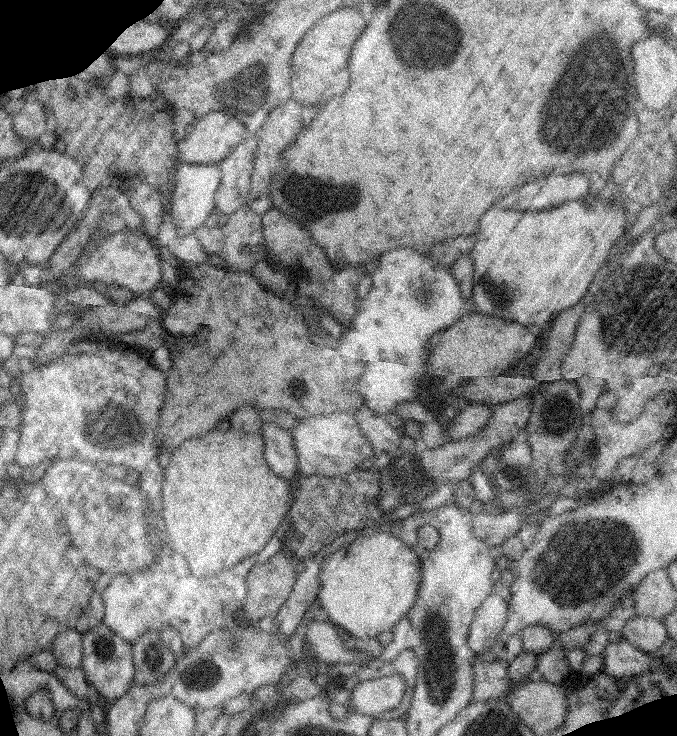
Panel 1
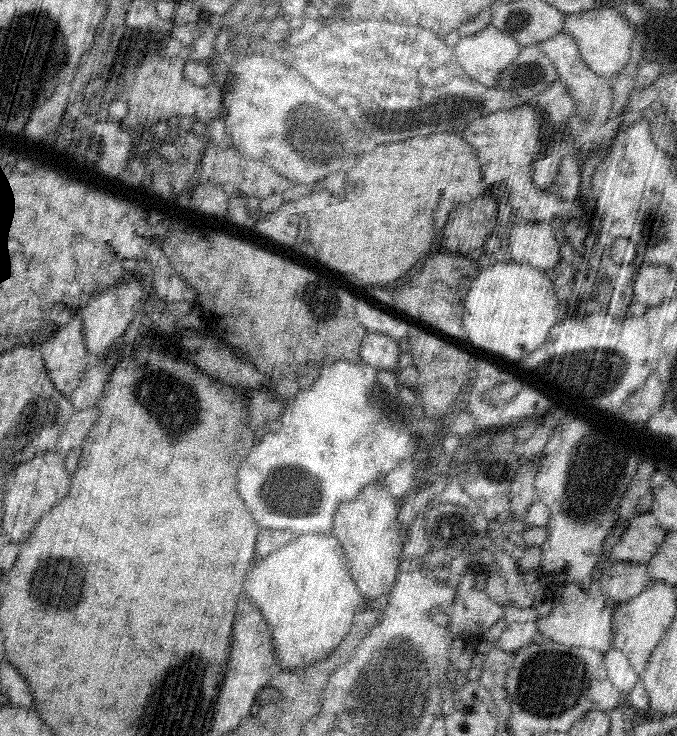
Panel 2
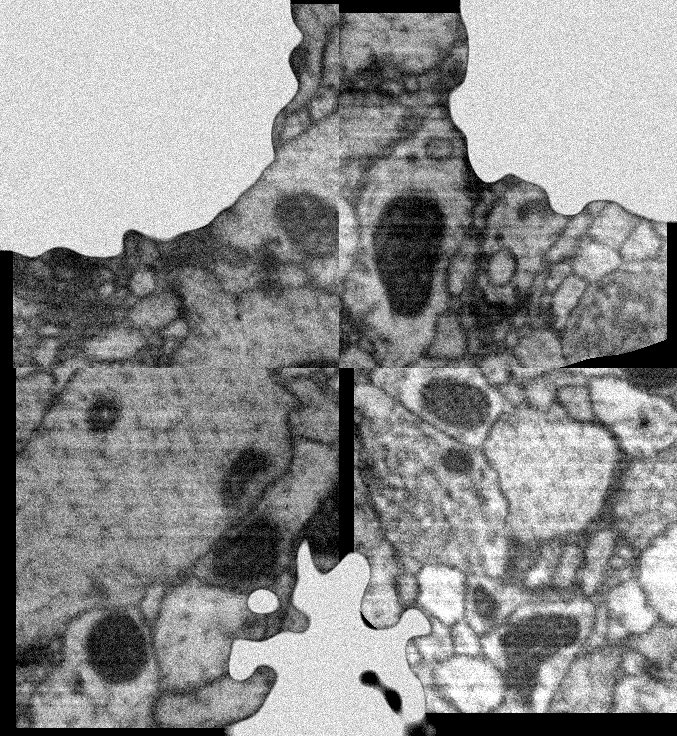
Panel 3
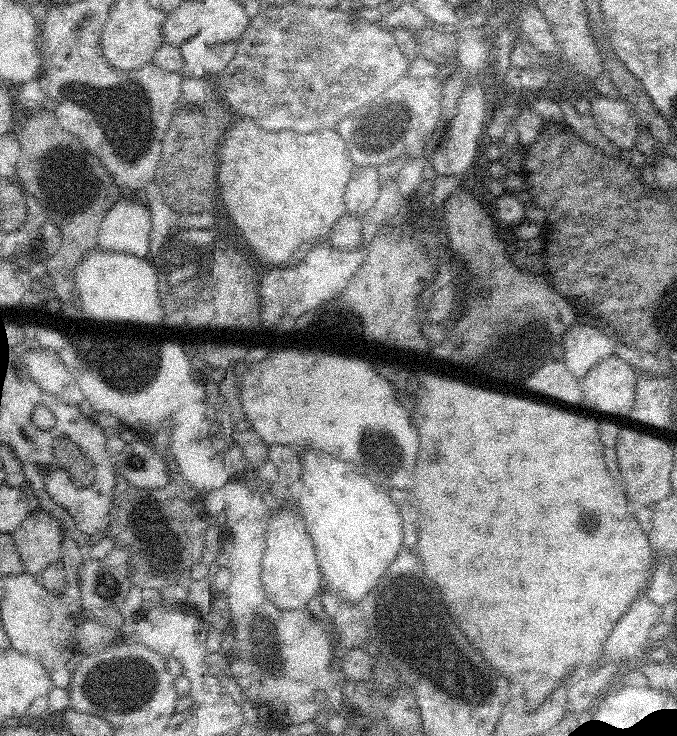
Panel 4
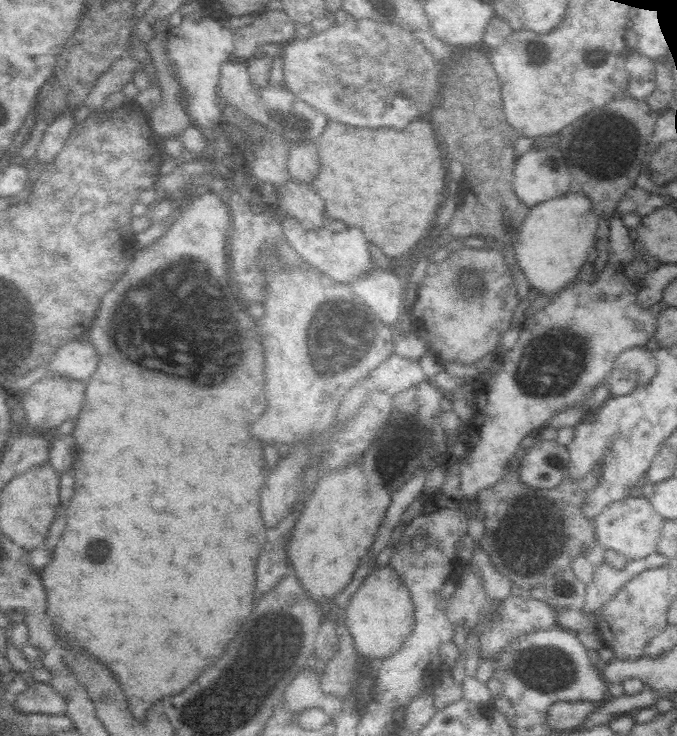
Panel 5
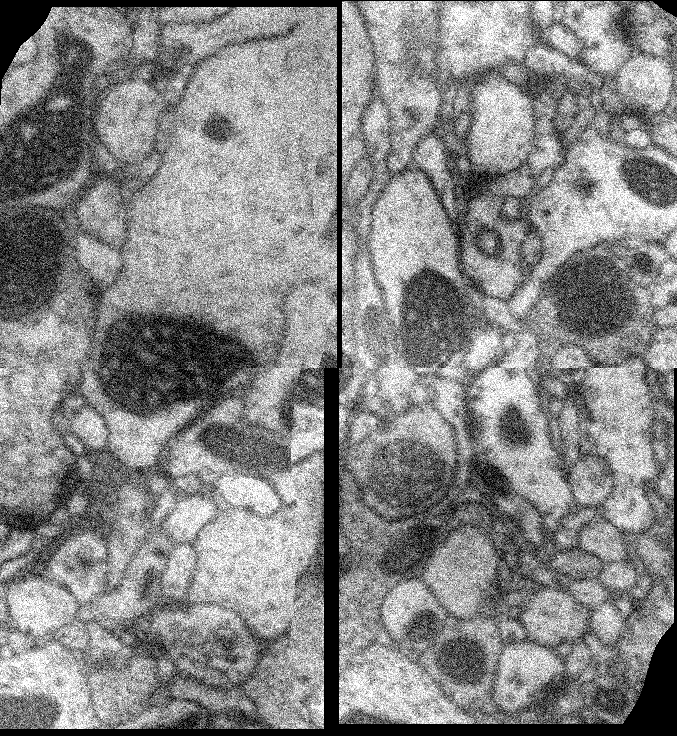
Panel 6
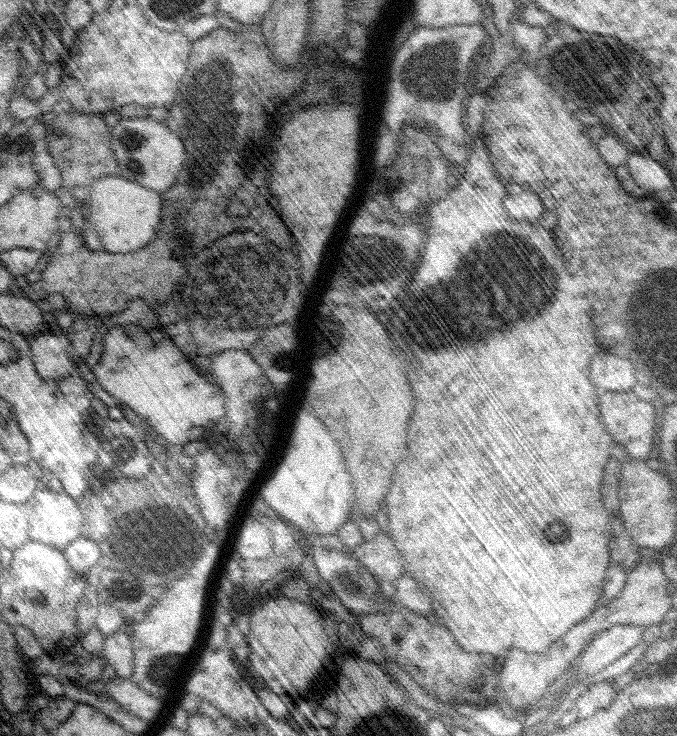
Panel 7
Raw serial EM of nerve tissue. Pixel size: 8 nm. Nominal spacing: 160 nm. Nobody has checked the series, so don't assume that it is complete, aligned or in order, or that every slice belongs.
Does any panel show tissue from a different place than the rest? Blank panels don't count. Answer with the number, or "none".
none

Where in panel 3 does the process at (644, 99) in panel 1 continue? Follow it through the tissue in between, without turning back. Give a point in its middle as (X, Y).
(318, 418)

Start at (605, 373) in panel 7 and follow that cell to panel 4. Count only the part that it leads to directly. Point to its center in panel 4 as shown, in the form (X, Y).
(585, 349)

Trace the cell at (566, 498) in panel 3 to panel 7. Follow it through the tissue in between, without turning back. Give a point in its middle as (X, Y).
(340, 166)

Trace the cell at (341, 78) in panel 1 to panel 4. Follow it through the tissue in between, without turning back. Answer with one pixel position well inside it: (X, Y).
(645, 461)

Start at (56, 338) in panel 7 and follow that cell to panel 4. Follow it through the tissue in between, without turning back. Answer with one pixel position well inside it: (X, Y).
(44, 367)

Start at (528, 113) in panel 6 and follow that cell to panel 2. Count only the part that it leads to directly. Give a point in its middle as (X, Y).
(367, 529)

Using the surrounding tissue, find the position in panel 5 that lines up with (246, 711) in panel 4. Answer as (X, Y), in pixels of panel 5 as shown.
(432, 734)

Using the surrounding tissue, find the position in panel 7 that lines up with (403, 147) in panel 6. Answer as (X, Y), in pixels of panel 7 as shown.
(361, 568)

